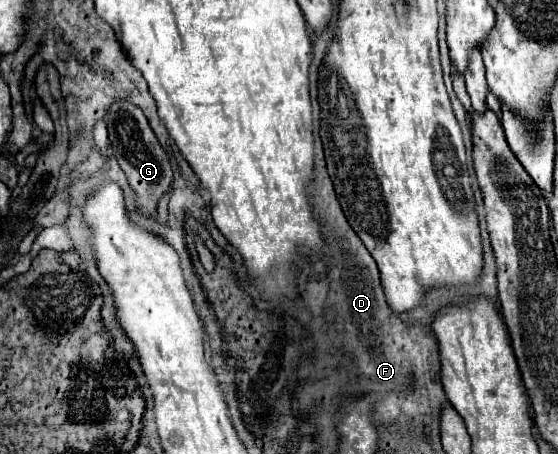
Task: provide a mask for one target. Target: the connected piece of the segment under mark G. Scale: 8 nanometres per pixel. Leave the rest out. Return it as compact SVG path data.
M116 99L110 105L104 121L108 125L110 147L112 147L114 155L118 157L118 163L128 177L128 183L138 193L138 207L146 215L152 215L156 211L158 199L170 189L170 183L172 183L172 169L170 169L168 155L164 153L154 131L150 129L146 115L142 113L140 107L134 107L134 103L130 103L126 99Z

